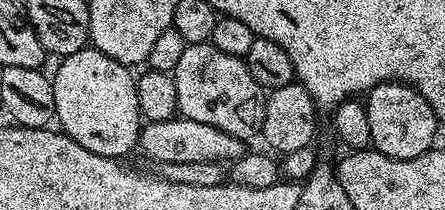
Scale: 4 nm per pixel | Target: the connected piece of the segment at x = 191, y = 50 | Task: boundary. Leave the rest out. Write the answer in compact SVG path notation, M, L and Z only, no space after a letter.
M210 43L187 45L173 76L177 87L178 116L193 119L193 123L209 123L209 127L217 127L217 131L244 139L250 139L262 130L267 93L257 79L249 75L244 58L225 55L225 51L217 51L217 47Z

